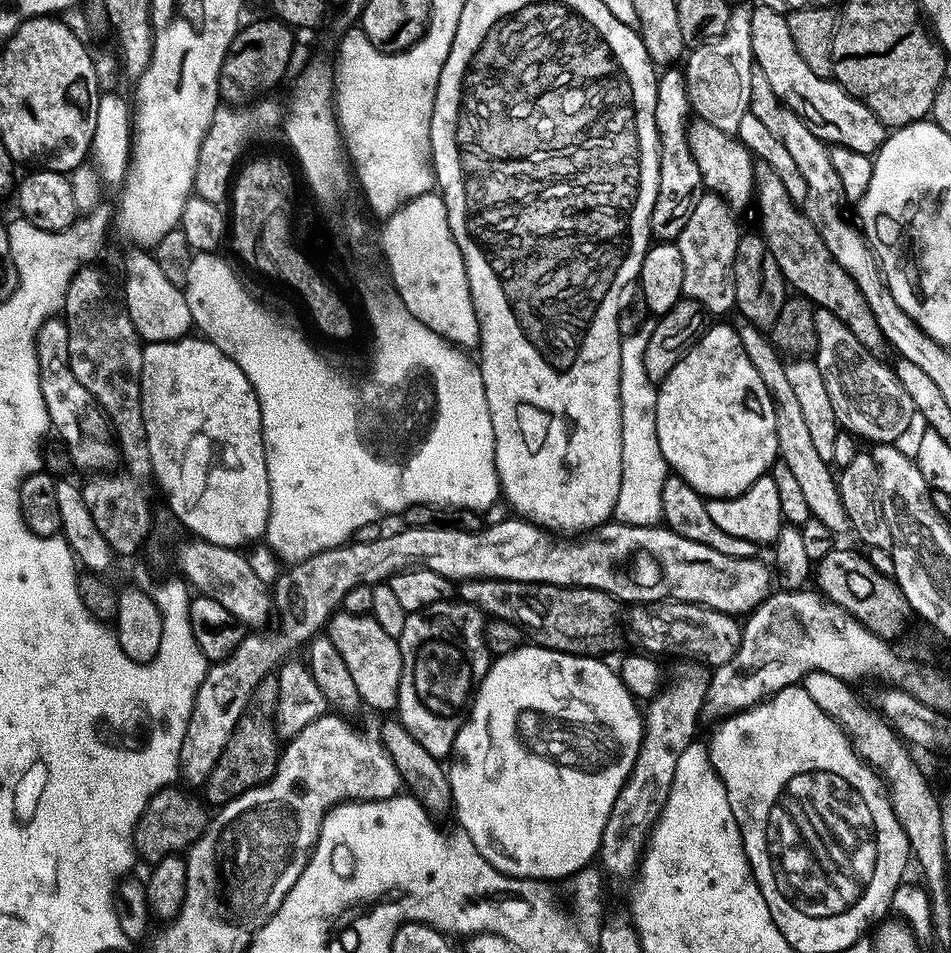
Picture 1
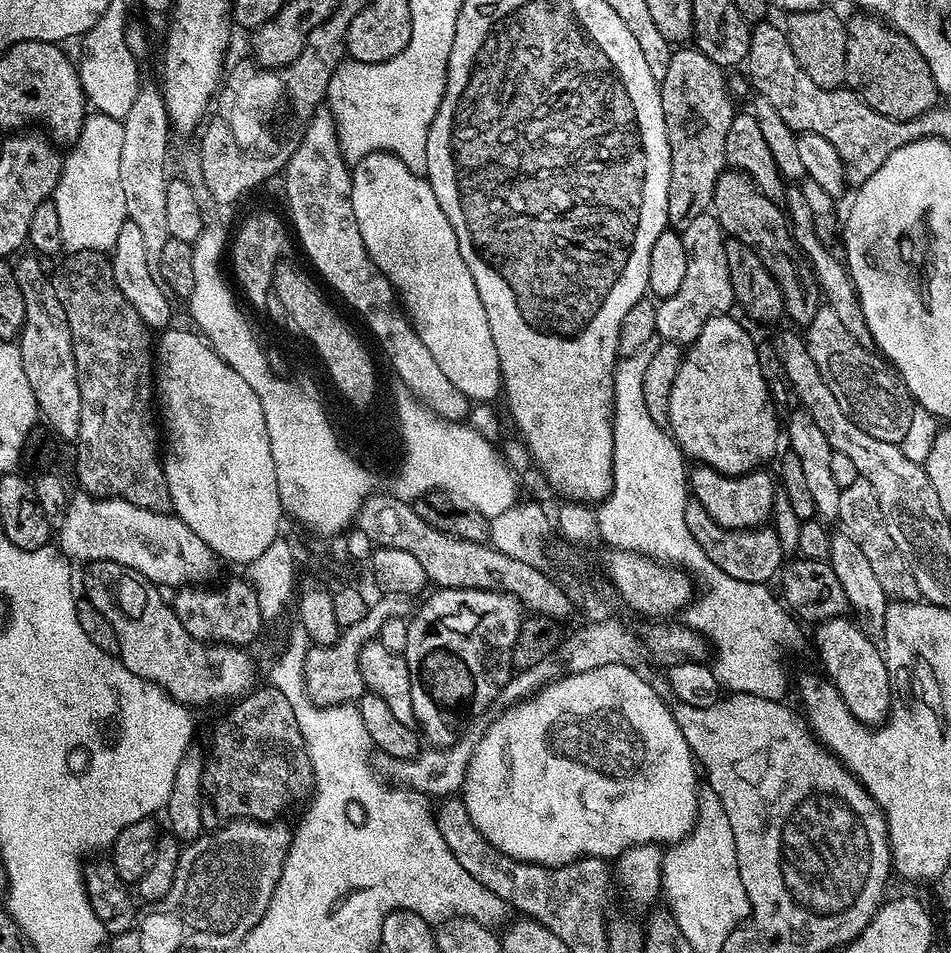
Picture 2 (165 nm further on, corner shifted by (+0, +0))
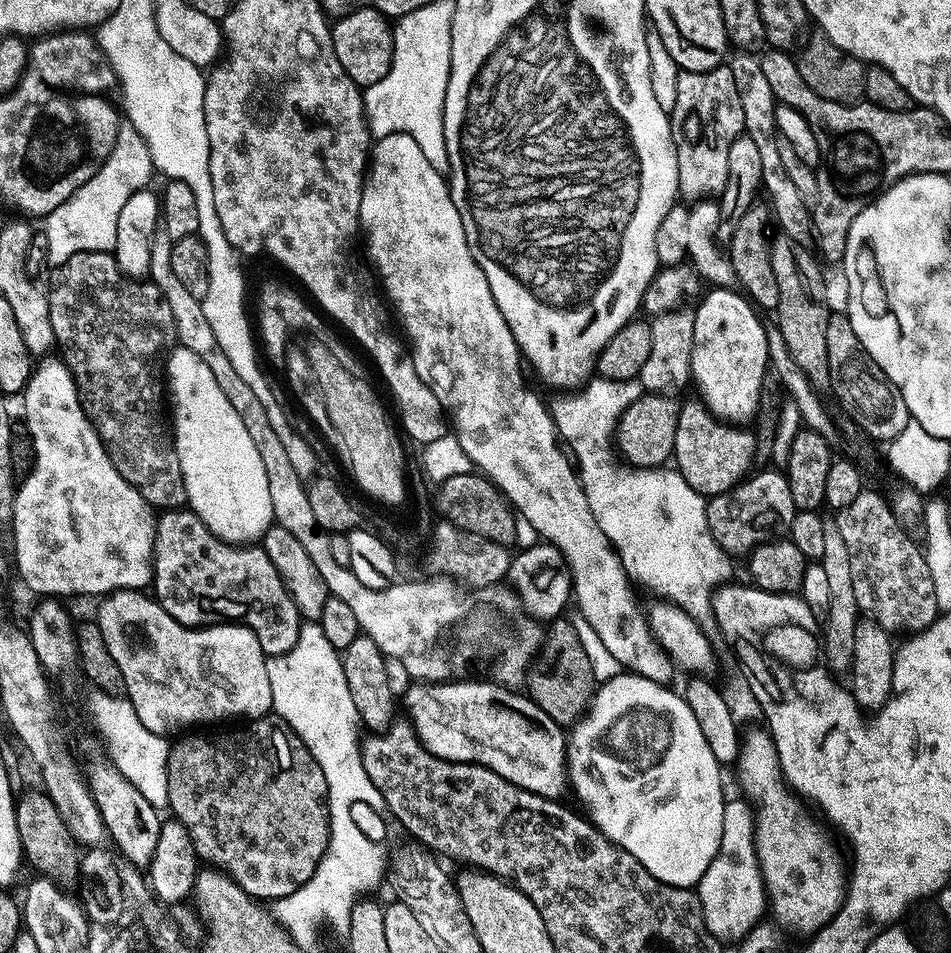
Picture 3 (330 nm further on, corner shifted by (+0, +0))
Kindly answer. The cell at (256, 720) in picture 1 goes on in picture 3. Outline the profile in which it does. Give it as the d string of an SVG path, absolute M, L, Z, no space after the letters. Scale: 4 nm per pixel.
M267 714L256 719L249 719L237 732L224 732L215 740L212 736L188 736L184 734L177 744L173 743L168 750L168 808L171 815L176 818L188 816L200 816L200 824L204 828L212 828L212 836L216 839L216 844L220 848L204 848L201 847L198 852L201 861L209 860L209 865L215 866L219 871L229 875L236 881L244 893L255 898L260 902L269 902L268 900L283 901L285 896L294 894L294 890L298 890L306 882L310 882L310 878L314 874L314 870L318 870L318 862L322 862L322 858L328 849L328 835L330 834L330 826L328 825L328 787L326 786L326 774L322 774L322 766L318 766L318 762L314 762L314 758L310 754L310 750L302 742L302 738L298 738L298 734L275 714Z

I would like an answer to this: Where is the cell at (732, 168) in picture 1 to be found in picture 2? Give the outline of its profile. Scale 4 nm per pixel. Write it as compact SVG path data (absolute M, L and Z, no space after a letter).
M726 170L714 186L711 211L731 239L746 242L746 246L750 246L750 250L762 258L762 266L770 270L774 282L778 282L778 290L782 290L787 319L807 326L814 318L822 297L819 291L814 290L807 263L802 262L802 253L792 238L785 209L758 191L744 172Z

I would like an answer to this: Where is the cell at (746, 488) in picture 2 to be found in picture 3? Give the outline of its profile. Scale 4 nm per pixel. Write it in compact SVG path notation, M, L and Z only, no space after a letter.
M681 403L678 431L674 433L674 468L700 496L711 498L729 492L753 471L756 436L742 426L733 426L713 416L703 403Z

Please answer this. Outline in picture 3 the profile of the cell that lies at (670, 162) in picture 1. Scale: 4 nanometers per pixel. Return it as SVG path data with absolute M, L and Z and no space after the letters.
M721 66L709 72L681 71L678 102L674 102L670 119L678 158L679 195L685 201L697 202L723 193L728 181L726 158L730 158L730 146L744 132L742 98L738 98L731 67Z

